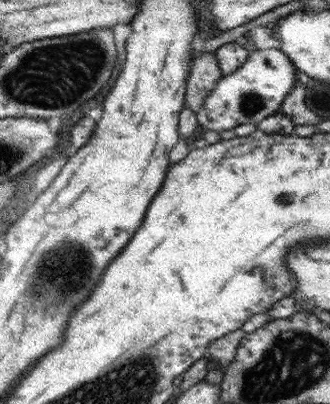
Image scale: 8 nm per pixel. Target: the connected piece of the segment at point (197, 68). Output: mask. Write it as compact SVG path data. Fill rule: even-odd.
M215 52L198 54L192 62L191 73L186 81L183 108L192 110L196 115L200 113L205 99L214 91L216 82L222 76Z

